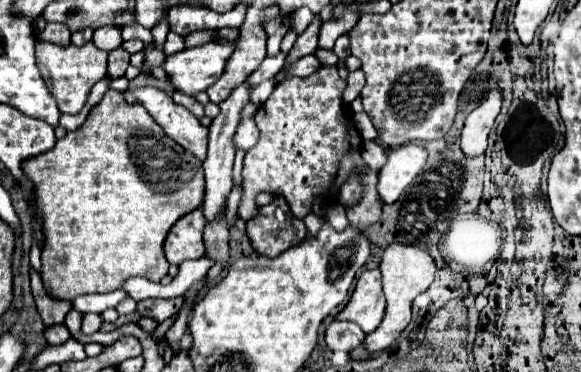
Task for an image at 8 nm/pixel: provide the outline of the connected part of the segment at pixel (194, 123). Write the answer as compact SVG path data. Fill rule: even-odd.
M153 86L127 88L125 100L131 104L141 104L153 116L153 120L163 128L163 132L181 144L185 150L193 152L199 160L207 156L207 128L199 124L199 120L175 104L169 94Z

